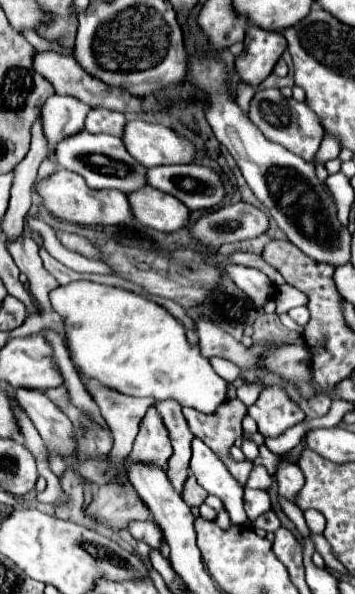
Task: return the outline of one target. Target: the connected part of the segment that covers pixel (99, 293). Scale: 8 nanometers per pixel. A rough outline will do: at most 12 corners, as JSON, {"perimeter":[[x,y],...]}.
{"perimeter":[[50,292],[86,378],[206,414],[230,382],[156,302]]}

